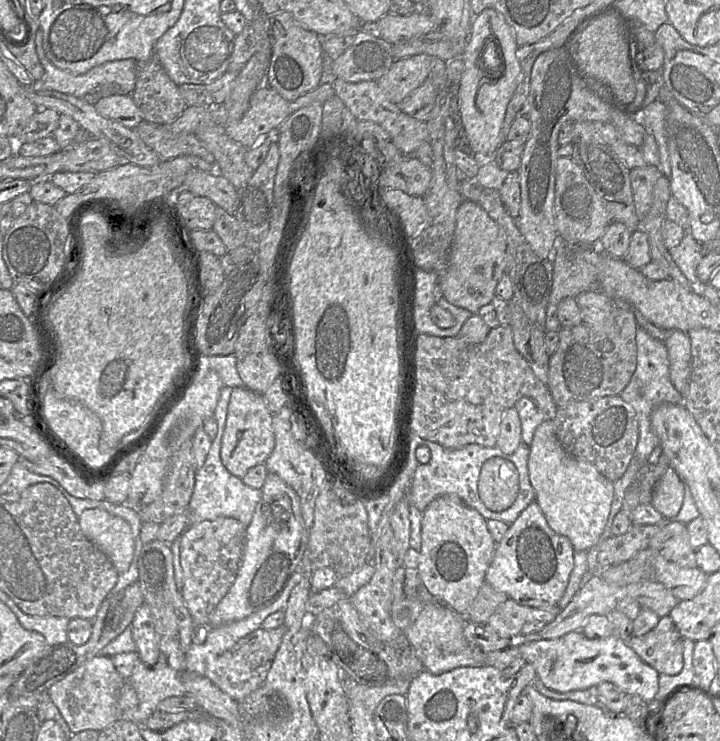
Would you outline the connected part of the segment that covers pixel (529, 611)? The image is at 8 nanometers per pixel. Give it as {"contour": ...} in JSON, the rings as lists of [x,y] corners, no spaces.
{"contour":[[[509,598],[496,608],[487,624],[500,637],[516,637],[521,633],[524,624],[533,621],[548,624],[555,619],[558,611],[520,605]]]}

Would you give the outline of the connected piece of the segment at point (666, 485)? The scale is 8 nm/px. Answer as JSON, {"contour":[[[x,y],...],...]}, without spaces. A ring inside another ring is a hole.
{"contour":[[[669,467],[654,486],[651,505],[666,519],[673,520],[684,499],[684,482]]]}

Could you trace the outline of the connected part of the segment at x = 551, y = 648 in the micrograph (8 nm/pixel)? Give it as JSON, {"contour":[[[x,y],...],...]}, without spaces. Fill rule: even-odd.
{"contour":[[[581,630],[571,631],[559,638],[532,641],[519,645],[486,653],[486,665],[498,669],[507,667],[514,659],[522,657],[532,664],[537,672],[537,677],[550,689],[557,692],[569,692],[596,688],[602,682],[611,682],[626,694],[636,694],[649,702],[656,698],[659,690],[659,673],[645,663],[617,634],[605,638],[589,639]]]}

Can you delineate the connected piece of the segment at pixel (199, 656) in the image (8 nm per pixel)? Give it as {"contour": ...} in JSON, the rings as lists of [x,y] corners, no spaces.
{"contour":[[[300,564],[300,569],[297,569],[297,571],[294,571],[294,573],[292,573],[281,594],[269,606],[257,611],[256,613],[252,614],[247,618],[229,622],[218,627],[208,628],[204,626],[196,626],[196,634],[194,637],[194,641],[190,645],[186,654],[186,670],[190,673],[195,673],[204,676],[206,667],[209,662],[211,662],[213,659],[215,659],[225,651],[232,648],[241,638],[261,628],[262,622],[270,614],[279,610],[285,610],[291,591],[300,582],[301,579],[302,572]]]}

